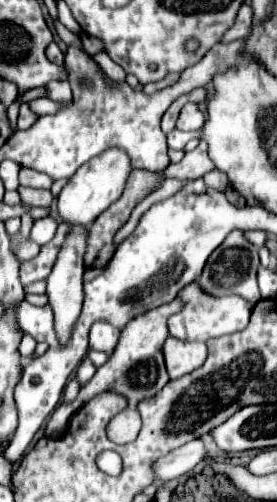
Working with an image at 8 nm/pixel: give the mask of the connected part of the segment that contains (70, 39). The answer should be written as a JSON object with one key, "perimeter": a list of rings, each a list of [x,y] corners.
{"perimeter":[[[54,20],[54,26],[58,36],[67,46],[75,45],[83,49],[83,45],[78,35],[71,33],[59,20]]]}

